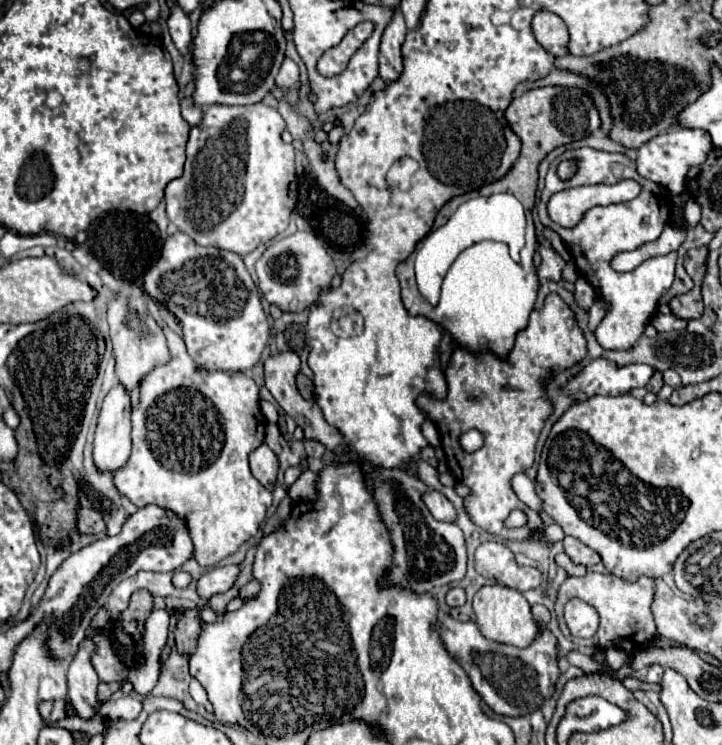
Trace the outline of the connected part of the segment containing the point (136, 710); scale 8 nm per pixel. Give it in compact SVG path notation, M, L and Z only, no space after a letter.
M126 696L126 698L120 698L120 700L110 700L106 704L100 706L100 714L104 718L124 718L124 720L134 720L142 710L142 704L140 700L132 698L132 696Z

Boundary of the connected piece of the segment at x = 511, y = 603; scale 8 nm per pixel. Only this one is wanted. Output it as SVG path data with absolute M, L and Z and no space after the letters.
M484 586L476 592L474 596L474 614L476 614L476 624L480 628L480 632L488 638L494 640L498 644L508 644L508 646L516 646L516 648L528 648L532 644L532 640L538 636L540 626L536 624L536 620L532 618L530 612L530 604L526 602L526 598L508 586Z

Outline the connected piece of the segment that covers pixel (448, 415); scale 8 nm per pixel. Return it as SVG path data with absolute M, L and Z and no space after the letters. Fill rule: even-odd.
M550 294L544 302L544 308L530 314L530 322L518 334L508 360L498 360L492 354L472 356L464 348L456 348L444 372L448 384L446 398L440 400L430 394L416 398L416 406L438 428L448 470L454 472L456 480L470 490L470 494L464 496L464 508L470 520L488 534L496 534L514 542L532 542L532 532L540 532L540 528L544 528L540 514L530 510L514 494L512 478L518 472L526 472L534 464L538 436L544 428L544 422L554 412L552 404L542 392L544 378L558 370L566 370L584 358L586 340L576 324L574 312L558 294ZM472 428L482 432L484 448L466 454L460 448L458 438ZM516 508L524 510L530 522L524 528L508 530L504 528L504 520Z

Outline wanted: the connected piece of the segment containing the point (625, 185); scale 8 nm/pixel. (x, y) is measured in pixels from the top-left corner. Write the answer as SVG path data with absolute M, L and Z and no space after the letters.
M620 180L616 184L582 186L556 192L548 201L547 211L550 218L560 226L574 226L582 212L594 206L620 204L636 198L640 186L634 180Z

